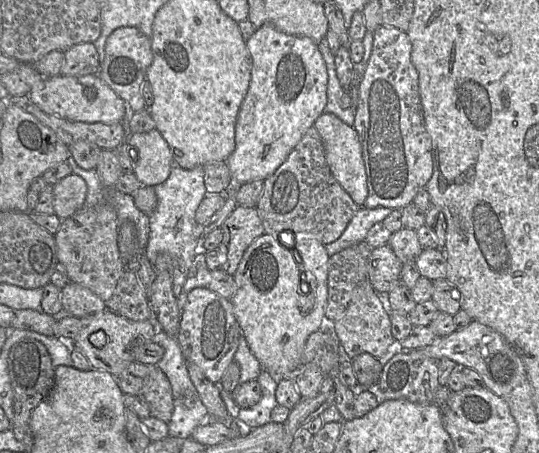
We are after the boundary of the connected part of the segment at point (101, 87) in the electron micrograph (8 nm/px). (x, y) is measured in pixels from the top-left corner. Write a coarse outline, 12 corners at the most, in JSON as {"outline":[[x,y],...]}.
{"outline":[[97,75],[45,78],[28,97],[44,112],[122,123],[125,102]]}

